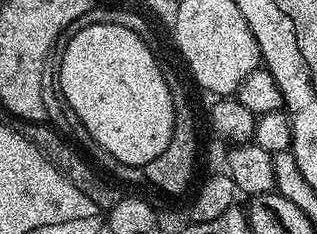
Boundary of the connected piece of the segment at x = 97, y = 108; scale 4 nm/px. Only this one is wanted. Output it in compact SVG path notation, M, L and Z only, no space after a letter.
M92 24L83 28L64 46L60 64L60 88L68 108L110 157L126 167L142 168L154 156L166 152L176 127L173 87L164 79L164 70L148 45L129 28L118 24Z

